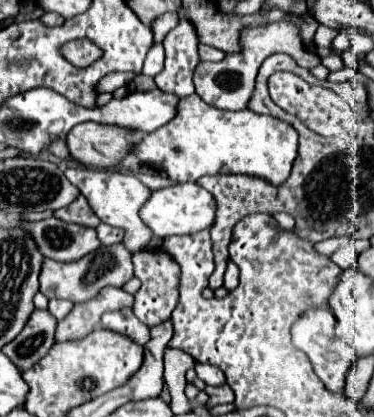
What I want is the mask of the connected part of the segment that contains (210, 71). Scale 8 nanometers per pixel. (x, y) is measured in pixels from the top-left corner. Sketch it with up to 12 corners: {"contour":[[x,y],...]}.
{"contour":[[289,20],[241,30],[241,52],[199,62],[195,92],[211,106],[243,110],[261,62],[277,52],[321,64]]}

